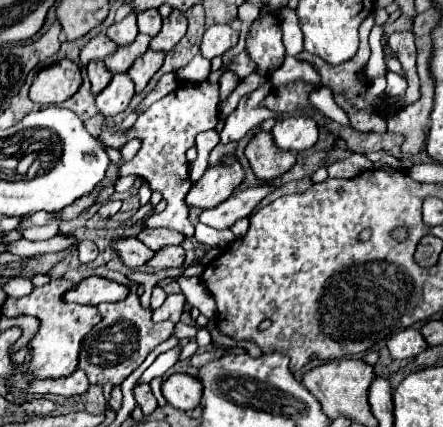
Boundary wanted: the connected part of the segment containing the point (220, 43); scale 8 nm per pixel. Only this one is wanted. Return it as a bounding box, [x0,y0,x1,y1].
[200,24,238,60]

